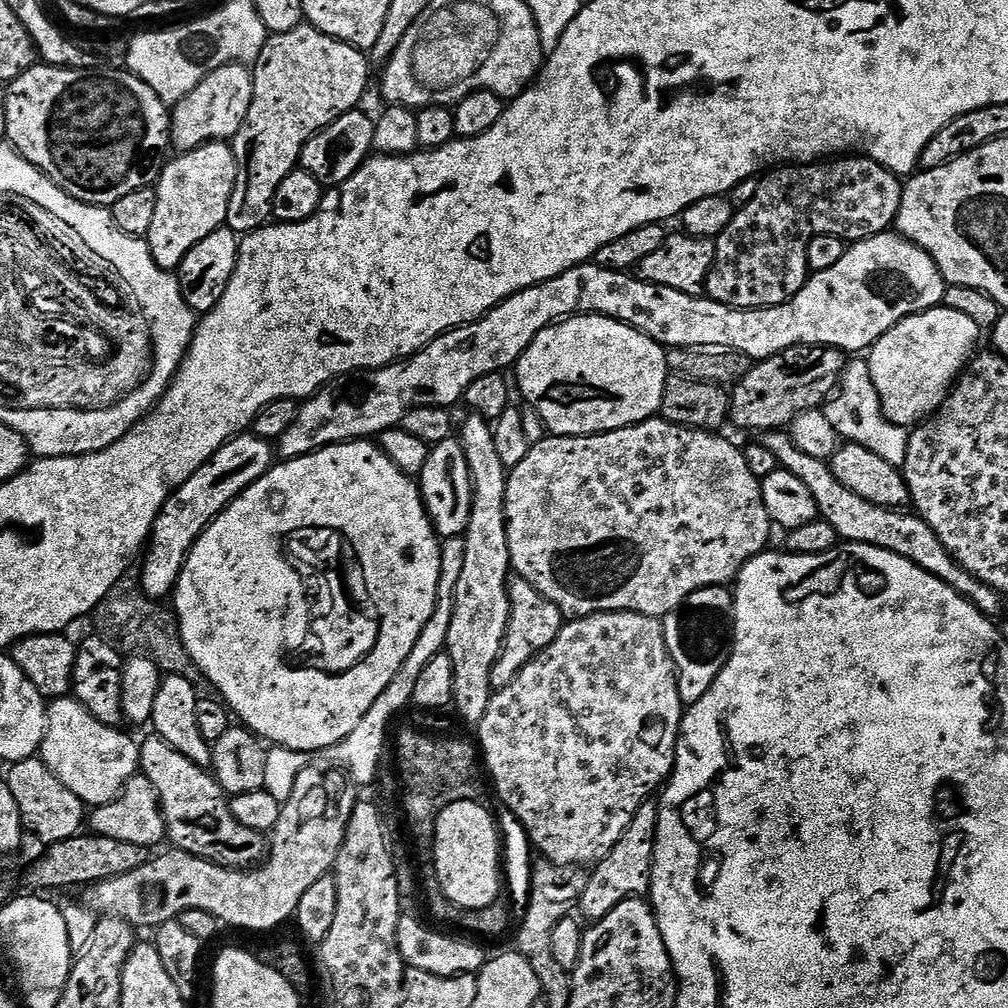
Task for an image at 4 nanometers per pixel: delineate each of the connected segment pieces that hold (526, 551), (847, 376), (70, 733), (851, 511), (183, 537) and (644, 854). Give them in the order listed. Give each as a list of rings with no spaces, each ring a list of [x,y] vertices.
[[[663,418],[643,420],[641,424],[635,424],[629,428],[614,430],[613,432],[603,432],[597,436],[554,436],[548,434],[545,435],[542,442],[532,445],[531,450],[526,454],[526,458],[522,458],[522,462],[518,462],[518,466],[511,468],[508,474],[506,506],[504,507],[504,513],[506,514],[508,563],[515,575],[521,576],[526,582],[530,582],[530,586],[534,586],[534,590],[538,590],[538,594],[542,594],[547,600],[554,602],[554,606],[558,606],[565,617],[579,618],[582,616],[593,616],[595,612],[637,612],[643,616],[663,618],[670,615],[686,597],[694,594],[700,588],[731,585],[736,577],[740,575],[740,567],[750,558],[754,558],[758,553],[765,551],[769,547],[768,539],[771,538],[772,532],[774,533],[774,525],[772,519],[766,514],[766,506],[762,502],[760,485],[761,481],[757,480],[754,474],[750,474],[750,466],[746,466],[746,458],[739,447],[736,449],[730,441],[723,440],[720,434],[716,432],[706,432],[703,428],[687,428],[681,424],[672,424]]]
[[[852,358],[845,363],[840,386],[822,409],[830,424],[834,426],[837,437],[850,444],[866,446],[866,450],[874,450],[878,458],[886,458],[890,466],[903,469],[910,432],[886,418],[882,402],[878,398],[878,390],[874,390],[874,382],[870,378],[867,359]]]
[[[56,698],[48,704],[48,725],[38,756],[85,805],[95,806],[120,795],[124,783],[137,775],[140,744],[132,741],[124,730],[98,722],[75,698]]]
[[[773,430],[763,433],[762,443],[766,446],[766,450],[770,450],[770,454],[774,454],[777,465],[783,471],[794,474],[794,478],[801,480],[810,490],[810,494],[814,494],[814,502],[820,511],[819,519],[830,522],[830,526],[834,526],[836,535],[841,541],[849,544],[878,546],[882,550],[890,550],[894,554],[914,562],[914,566],[918,566],[922,570],[934,574],[934,578],[946,582],[946,586],[950,586],[950,590],[954,590],[962,598],[969,600],[986,617],[996,618],[996,615],[1003,610],[1005,601],[1000,593],[995,592],[990,586],[986,586],[986,582],[974,578],[974,574],[967,572],[948,553],[946,546],[942,546],[938,534],[934,534],[934,530],[930,530],[928,523],[915,511],[908,510],[908,512],[874,506],[870,502],[858,498],[858,494],[854,494],[854,490],[842,486],[842,482],[838,482],[838,478],[834,478],[831,467],[825,461],[804,454],[792,441],[792,437],[787,431]]]
[[[241,434],[227,440],[195,474],[186,478],[184,485],[164,503],[152,527],[146,548],[148,557],[138,575],[138,583],[145,595],[152,600],[163,601],[164,596],[171,597],[175,593],[186,558],[200,535],[232,501],[238,499],[251,484],[258,482],[258,478],[262,478],[273,463],[274,448],[269,441]]]
[[[655,803],[643,804],[630,826],[626,826],[626,834],[618,838],[614,850],[605,860],[591,869],[592,876],[587,877],[588,885],[582,894],[578,912],[585,921],[595,922],[606,918],[614,906],[623,900],[640,898],[652,887],[652,859],[656,849],[656,827],[658,826],[658,808]]]

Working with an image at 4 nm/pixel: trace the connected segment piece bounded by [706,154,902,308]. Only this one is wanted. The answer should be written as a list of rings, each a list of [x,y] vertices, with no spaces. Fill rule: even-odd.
[[[855,154],[769,171],[760,180],[752,201],[733,215],[730,226],[714,241],[716,253],[706,285],[707,299],[731,308],[773,308],[794,299],[810,275],[806,250],[812,239],[838,236],[845,242],[855,242],[889,231],[896,223],[901,191],[901,177],[868,157]]]

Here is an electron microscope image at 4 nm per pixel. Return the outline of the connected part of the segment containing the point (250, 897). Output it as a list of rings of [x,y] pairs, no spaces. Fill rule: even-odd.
[[[309,766],[302,770],[302,774],[298,774],[294,790],[290,790],[290,798],[281,807],[278,826],[274,826],[270,833],[270,851],[259,866],[247,870],[223,868],[221,864],[203,860],[189,852],[171,850],[162,853],[157,860],[156,857],[149,859],[148,863],[130,874],[122,874],[95,885],[91,889],[91,907],[105,917],[125,920],[137,930],[155,930],[177,919],[186,910],[206,910],[225,925],[233,924],[248,932],[268,932],[287,920],[289,923],[296,915],[298,902],[302,902],[302,894],[306,894],[306,890],[310,890],[318,878],[329,875],[335,869],[352,811],[358,802],[353,781],[343,771],[331,771],[323,772],[320,768]]]

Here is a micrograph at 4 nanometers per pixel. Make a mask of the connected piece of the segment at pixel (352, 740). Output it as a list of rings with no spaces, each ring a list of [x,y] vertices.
[[[455,536],[449,540],[444,540],[440,546],[442,554],[442,574],[440,575],[440,597],[436,603],[434,614],[430,614],[430,622],[426,622],[426,630],[418,634],[418,642],[414,642],[414,650],[410,650],[410,658],[402,662],[402,670],[394,674],[394,682],[382,690],[378,702],[366,710],[362,722],[354,729],[343,742],[336,744],[330,750],[330,756],[337,769],[343,770],[357,785],[372,784],[376,780],[376,775],[380,772],[380,759],[384,756],[384,743],[389,743],[388,723],[392,716],[396,716],[404,707],[412,704],[414,686],[418,683],[418,678],[422,675],[422,669],[430,663],[430,658],[434,658],[438,653],[445,651],[450,634],[450,618],[452,608],[456,605],[456,587],[458,578],[462,578],[462,562],[466,558],[466,546],[463,536]]]

